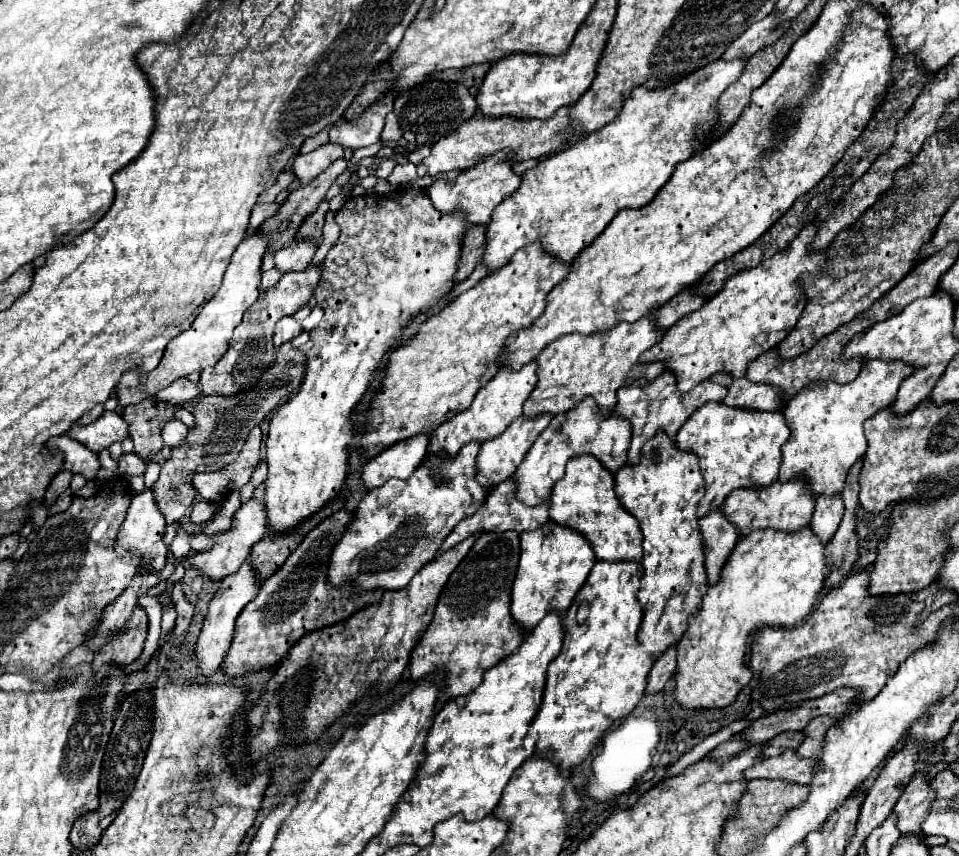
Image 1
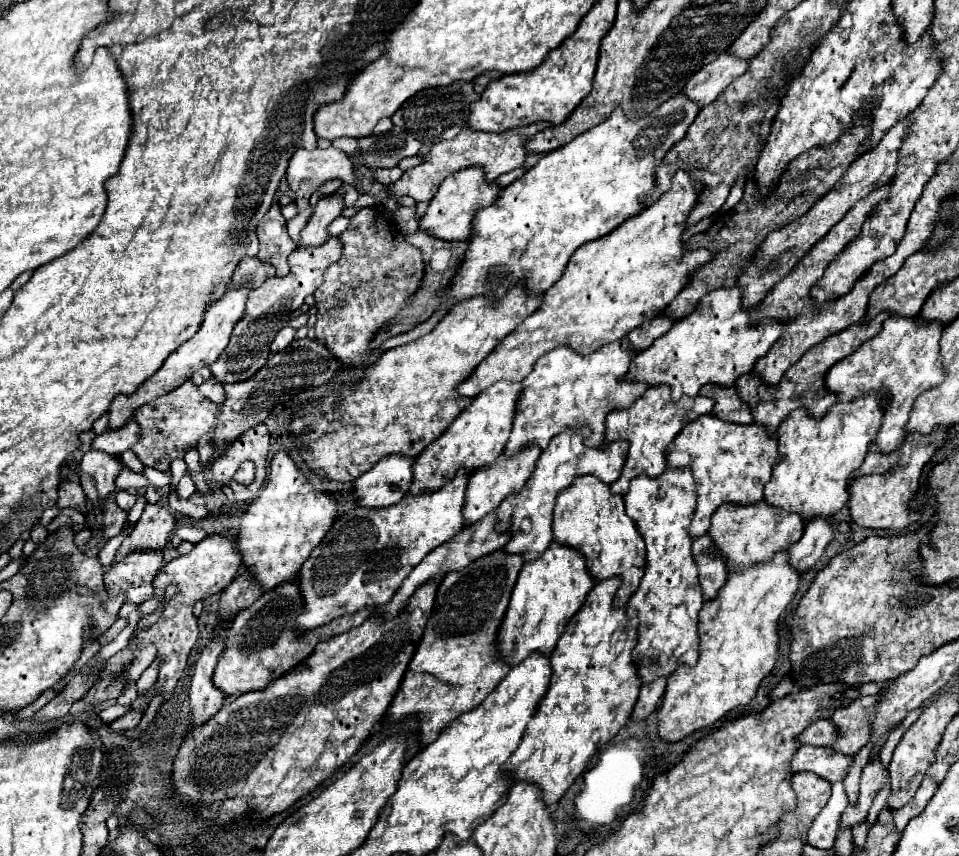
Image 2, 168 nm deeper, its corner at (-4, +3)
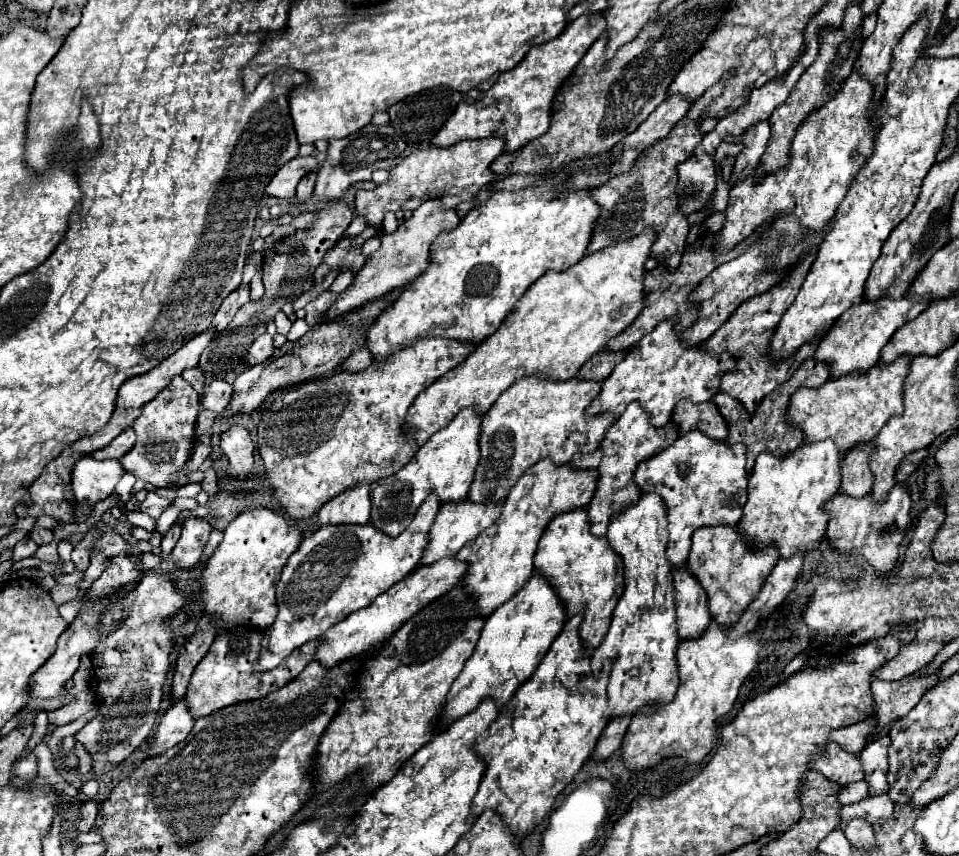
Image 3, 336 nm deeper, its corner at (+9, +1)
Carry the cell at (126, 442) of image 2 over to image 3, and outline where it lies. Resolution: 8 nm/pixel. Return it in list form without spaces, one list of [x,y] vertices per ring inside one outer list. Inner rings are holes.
[[[127,428],[125,432],[121,432],[109,446],[93,452],[91,456],[95,460],[107,460],[107,458],[121,458],[123,454],[127,454],[131,450],[131,446],[135,446],[135,430]]]

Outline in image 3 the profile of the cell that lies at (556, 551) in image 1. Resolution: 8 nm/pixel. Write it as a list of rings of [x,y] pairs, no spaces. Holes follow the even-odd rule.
[[[533,574],[533,578],[519,590],[519,594],[499,606],[485,620],[473,656],[467,660],[463,674],[459,674],[455,680],[455,686],[451,686],[451,694],[447,694],[443,722],[447,722],[447,726],[453,724],[455,720],[475,710],[485,698],[493,698],[499,708],[507,704],[515,690],[535,672],[553,640],[559,636],[565,624],[563,610],[565,608],[555,590],[551,590],[551,586],[539,574]]]

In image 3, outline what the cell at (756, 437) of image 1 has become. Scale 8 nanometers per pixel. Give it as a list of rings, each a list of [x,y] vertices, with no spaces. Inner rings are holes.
[[[693,430],[679,436],[667,450],[639,464],[639,470],[635,470],[637,486],[643,494],[655,492],[657,496],[661,496],[667,508],[667,560],[671,562],[671,568],[687,560],[691,536],[697,528],[717,524],[735,526],[739,522],[743,506],[747,502],[749,474],[745,470],[745,462],[743,444],[727,446],[725,442],[711,440],[705,434]]]

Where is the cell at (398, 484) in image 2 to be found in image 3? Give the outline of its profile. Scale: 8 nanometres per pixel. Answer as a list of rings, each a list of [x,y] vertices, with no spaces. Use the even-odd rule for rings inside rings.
[[[357,484],[329,500],[317,512],[317,524],[367,524],[369,514],[369,484]]]

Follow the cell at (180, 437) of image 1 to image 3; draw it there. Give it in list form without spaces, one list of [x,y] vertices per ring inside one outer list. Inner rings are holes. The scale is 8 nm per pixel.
[[[191,518],[183,524],[181,538],[171,552],[171,558],[177,570],[189,570],[197,564],[203,552],[203,546],[209,540],[209,532],[211,532],[211,526],[201,518]]]

